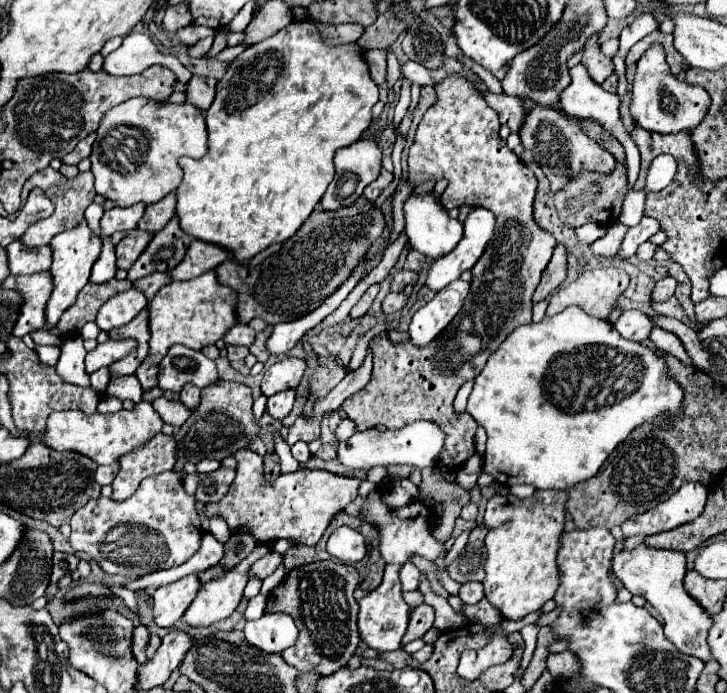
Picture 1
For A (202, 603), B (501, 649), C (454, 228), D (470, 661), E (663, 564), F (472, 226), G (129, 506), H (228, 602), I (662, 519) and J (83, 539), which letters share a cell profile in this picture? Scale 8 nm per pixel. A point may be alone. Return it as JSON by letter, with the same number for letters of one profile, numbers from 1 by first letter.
{"A":1,"B":2,"C":3,"D":2,"E":4,"F":5,"G":6,"H":1,"I":7,"J":6}

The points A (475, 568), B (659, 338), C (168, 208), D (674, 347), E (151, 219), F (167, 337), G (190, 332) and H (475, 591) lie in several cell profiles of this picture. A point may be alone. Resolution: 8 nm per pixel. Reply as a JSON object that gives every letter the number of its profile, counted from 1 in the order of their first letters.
{"A":1,"B":2,"C":3,"D":2,"E":3,"F":4,"G":4,"H":5}

